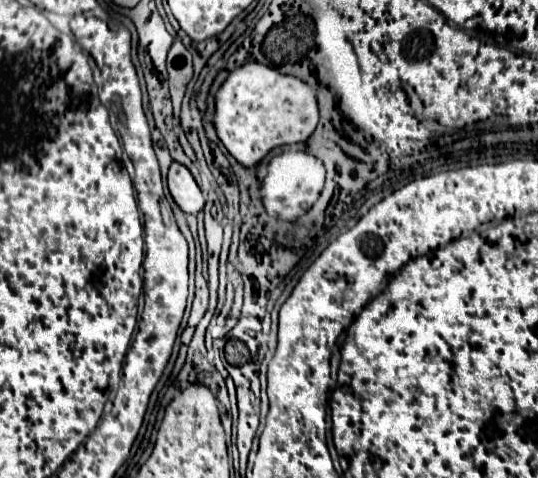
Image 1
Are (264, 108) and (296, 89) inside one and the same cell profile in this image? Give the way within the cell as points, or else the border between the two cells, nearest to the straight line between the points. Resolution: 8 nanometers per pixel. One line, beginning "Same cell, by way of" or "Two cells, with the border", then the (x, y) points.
Same cell, by way of (280, 96)

